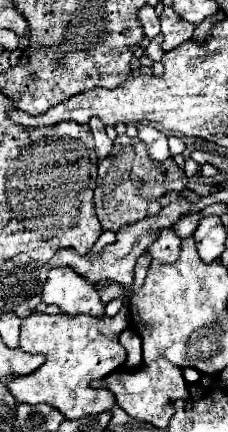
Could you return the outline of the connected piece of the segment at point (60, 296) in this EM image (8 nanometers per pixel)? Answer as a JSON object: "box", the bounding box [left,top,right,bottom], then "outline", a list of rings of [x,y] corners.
{"box":[42,268,104,316],"outline":[[[52,268],[48,272],[48,280],[44,282],[42,302],[56,304],[62,314],[90,314],[104,316],[104,302],[94,284],[80,278],[72,268]]]}

